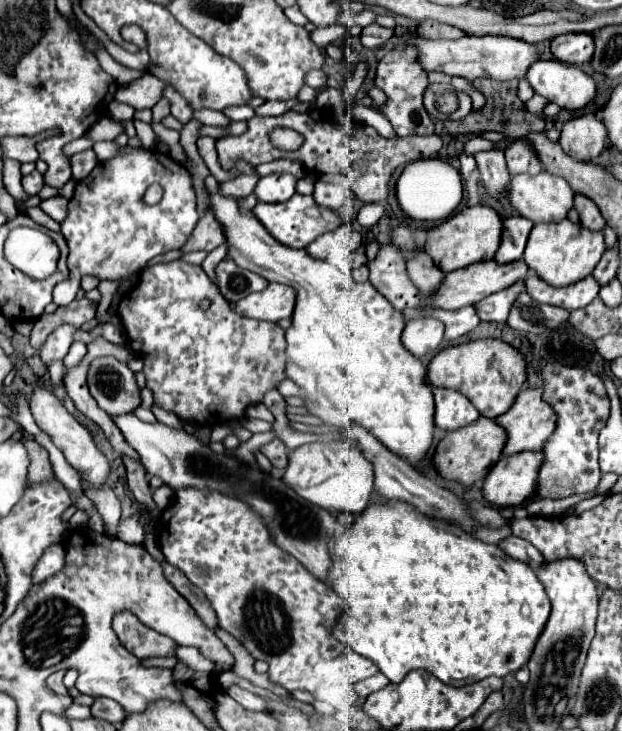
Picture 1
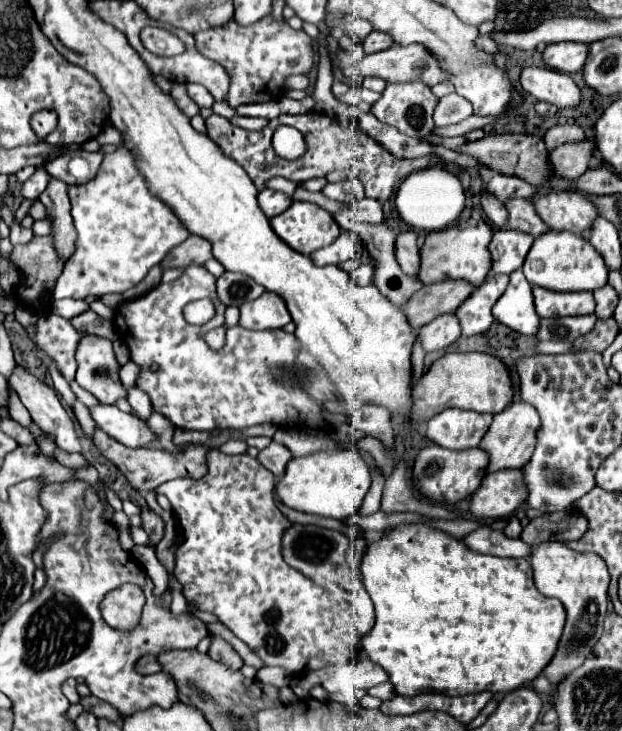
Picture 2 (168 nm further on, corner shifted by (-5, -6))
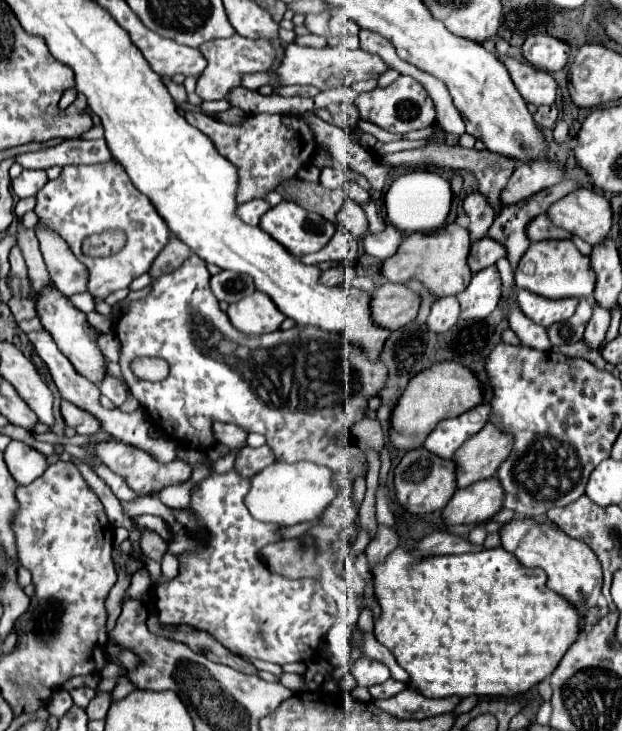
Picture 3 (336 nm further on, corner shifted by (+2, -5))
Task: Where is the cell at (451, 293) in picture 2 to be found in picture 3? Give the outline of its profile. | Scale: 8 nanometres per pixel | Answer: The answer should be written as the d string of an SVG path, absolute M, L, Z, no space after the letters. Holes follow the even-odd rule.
M390 282L378 284L370 302L372 320L376 320L376 324L386 330L398 330L412 322L418 314L418 308L420 308L418 294L414 294L404 284Z

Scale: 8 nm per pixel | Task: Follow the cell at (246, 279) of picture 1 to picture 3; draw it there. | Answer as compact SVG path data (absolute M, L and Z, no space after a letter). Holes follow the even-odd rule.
M222 270L220 274L212 276L210 284L212 284L214 296L218 300L228 302L228 304L242 300L242 298L250 296L256 290L256 286L254 286L250 276L238 274L238 272L230 272L230 270Z

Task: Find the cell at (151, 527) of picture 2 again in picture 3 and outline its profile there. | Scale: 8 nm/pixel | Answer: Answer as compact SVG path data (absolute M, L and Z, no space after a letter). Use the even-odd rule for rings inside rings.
M144 530L142 532L140 548L142 548L142 552L144 552L146 558L162 562L162 556L166 554L166 546L168 546L166 540L162 536L158 536L156 532L152 532L152 530Z

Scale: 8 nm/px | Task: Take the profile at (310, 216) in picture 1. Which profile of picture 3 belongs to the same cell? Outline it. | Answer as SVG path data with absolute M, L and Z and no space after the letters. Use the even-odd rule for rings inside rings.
M280 202L278 206L270 208L262 218L260 218L260 228L264 232L268 232L276 242L280 242L286 250L290 250L292 256L300 258L304 254L310 254L310 252L318 252L322 250L330 238L334 236L336 232L336 226L328 220L324 220L322 216L314 214L314 212L308 212L308 210L302 210L298 204L294 202Z

